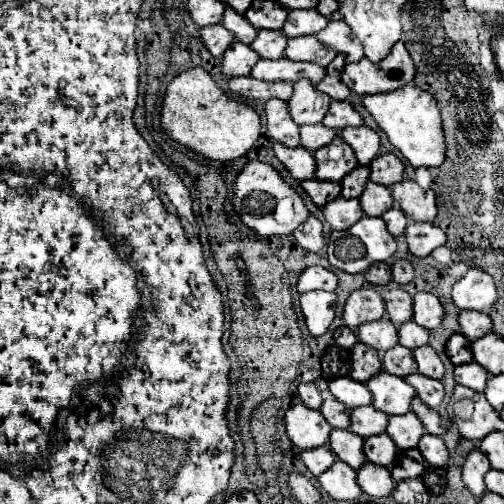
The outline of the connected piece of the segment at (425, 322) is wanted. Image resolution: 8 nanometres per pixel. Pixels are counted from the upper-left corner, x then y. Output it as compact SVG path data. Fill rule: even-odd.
M418 292L414 296L414 322L428 328L428 330L434 330L442 324L446 312L444 312L444 306L442 302L438 300L438 296L430 294L430 292Z

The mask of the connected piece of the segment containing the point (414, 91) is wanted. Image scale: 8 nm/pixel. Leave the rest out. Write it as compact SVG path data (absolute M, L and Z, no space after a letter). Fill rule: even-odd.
M404 86L394 92L364 96L364 106L380 124L380 128L388 134L390 142L402 152L402 156L414 168L420 168L420 166L432 168L444 162L446 142L444 142L444 130L442 130L442 116L434 94L418 86Z

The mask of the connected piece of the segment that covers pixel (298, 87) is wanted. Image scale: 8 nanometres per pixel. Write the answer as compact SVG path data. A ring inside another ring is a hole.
M302 78L294 84L294 94L290 98L290 114L296 124L320 124L330 108L330 96L316 90L316 86Z

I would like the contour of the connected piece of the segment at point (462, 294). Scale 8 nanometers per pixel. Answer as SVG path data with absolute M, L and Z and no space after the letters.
M472 268L454 284L452 300L460 310L490 310L498 300L494 278L480 268Z

